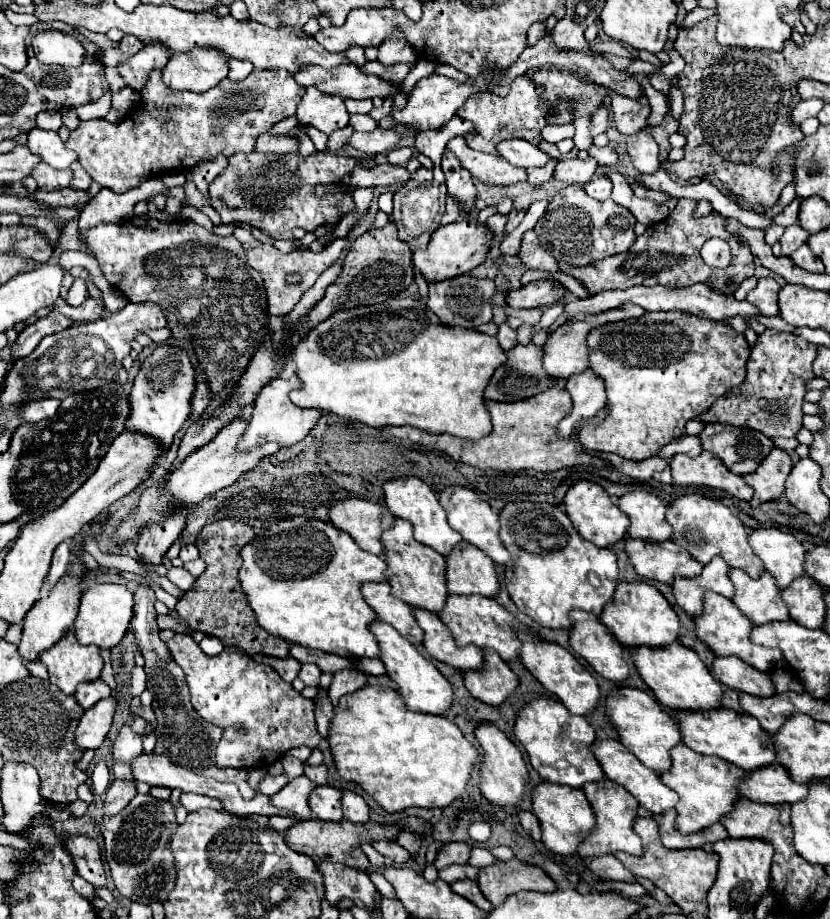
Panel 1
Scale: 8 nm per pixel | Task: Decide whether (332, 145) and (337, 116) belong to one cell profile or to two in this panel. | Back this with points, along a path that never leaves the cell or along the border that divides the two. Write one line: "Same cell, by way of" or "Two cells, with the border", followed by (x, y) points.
Two cells, with the border (328, 136), (332, 132), (336, 132), (337, 129), (345, 128), (349, 124)

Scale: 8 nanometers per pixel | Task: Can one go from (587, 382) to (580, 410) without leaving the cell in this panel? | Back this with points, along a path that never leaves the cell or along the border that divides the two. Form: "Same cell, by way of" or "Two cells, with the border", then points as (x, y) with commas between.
Same cell, by way of (581, 395)

